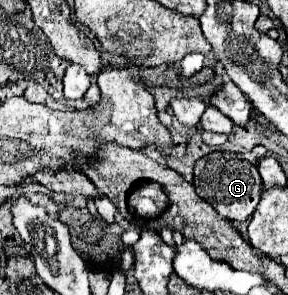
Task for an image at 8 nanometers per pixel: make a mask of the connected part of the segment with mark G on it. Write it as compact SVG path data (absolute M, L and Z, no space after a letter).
M211 152L197 160L195 164L195 190L197 194L207 200L221 218L225 220L235 220L235 222L245 222L253 212L261 196L261 176L257 172L257 166L251 164L249 160L243 158L243 154L235 152Z

